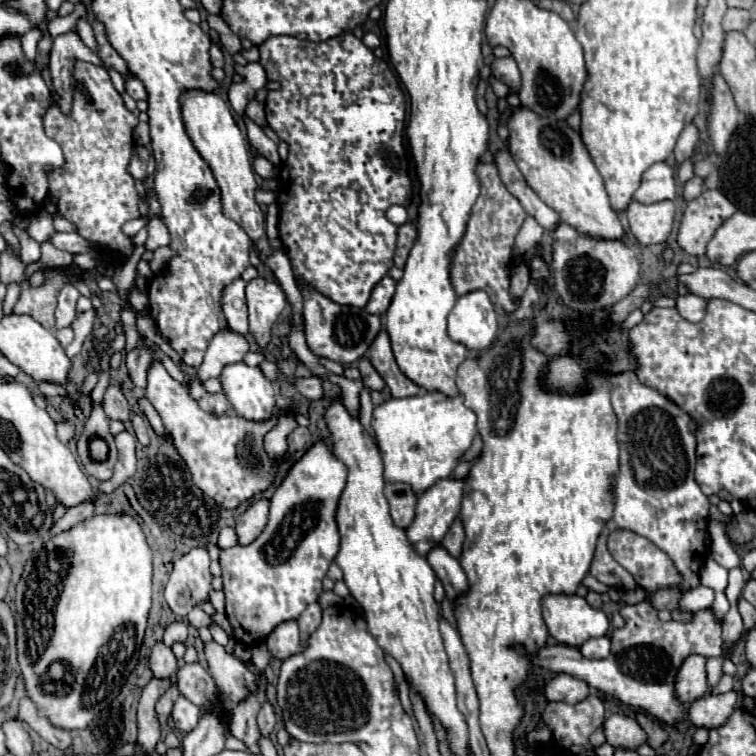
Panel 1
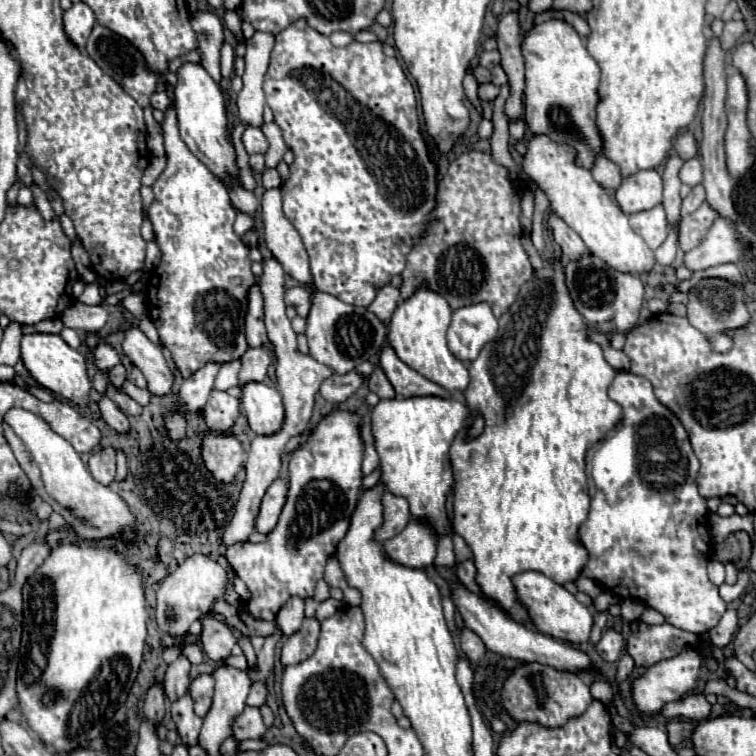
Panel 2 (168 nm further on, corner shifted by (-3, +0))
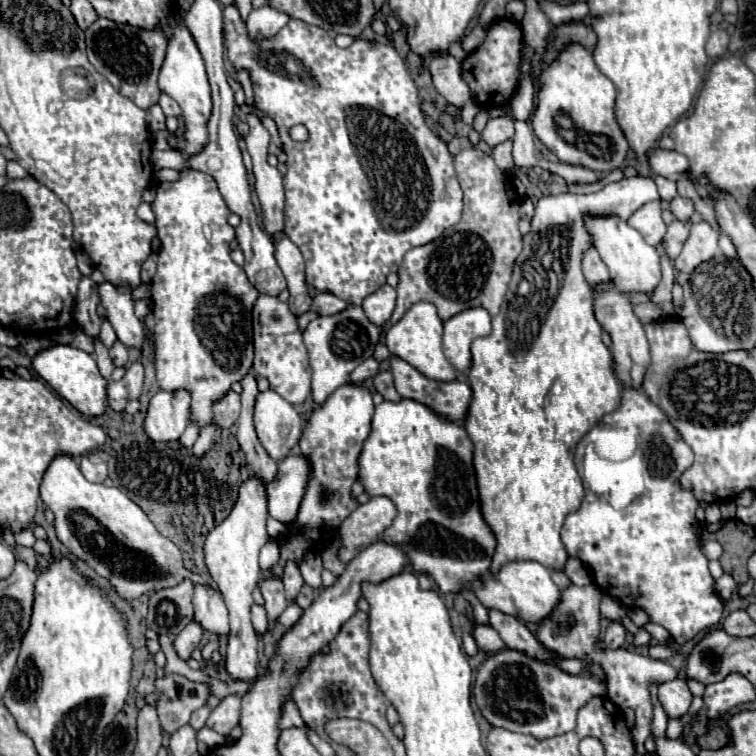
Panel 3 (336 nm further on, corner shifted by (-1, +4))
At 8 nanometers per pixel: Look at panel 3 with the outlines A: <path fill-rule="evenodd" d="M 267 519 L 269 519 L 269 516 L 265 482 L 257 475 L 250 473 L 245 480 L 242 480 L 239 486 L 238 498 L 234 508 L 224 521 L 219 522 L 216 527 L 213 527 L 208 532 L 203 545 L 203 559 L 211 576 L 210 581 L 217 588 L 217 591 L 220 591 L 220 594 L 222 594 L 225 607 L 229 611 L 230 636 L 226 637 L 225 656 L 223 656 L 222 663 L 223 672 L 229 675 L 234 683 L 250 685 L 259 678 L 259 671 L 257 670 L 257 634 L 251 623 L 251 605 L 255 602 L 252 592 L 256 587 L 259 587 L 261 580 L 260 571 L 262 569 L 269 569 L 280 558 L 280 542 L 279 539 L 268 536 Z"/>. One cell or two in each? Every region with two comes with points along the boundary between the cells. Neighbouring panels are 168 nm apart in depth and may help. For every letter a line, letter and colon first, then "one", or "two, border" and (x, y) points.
A: two, border (269, 537), (257, 554), (257, 565), (261, 569)

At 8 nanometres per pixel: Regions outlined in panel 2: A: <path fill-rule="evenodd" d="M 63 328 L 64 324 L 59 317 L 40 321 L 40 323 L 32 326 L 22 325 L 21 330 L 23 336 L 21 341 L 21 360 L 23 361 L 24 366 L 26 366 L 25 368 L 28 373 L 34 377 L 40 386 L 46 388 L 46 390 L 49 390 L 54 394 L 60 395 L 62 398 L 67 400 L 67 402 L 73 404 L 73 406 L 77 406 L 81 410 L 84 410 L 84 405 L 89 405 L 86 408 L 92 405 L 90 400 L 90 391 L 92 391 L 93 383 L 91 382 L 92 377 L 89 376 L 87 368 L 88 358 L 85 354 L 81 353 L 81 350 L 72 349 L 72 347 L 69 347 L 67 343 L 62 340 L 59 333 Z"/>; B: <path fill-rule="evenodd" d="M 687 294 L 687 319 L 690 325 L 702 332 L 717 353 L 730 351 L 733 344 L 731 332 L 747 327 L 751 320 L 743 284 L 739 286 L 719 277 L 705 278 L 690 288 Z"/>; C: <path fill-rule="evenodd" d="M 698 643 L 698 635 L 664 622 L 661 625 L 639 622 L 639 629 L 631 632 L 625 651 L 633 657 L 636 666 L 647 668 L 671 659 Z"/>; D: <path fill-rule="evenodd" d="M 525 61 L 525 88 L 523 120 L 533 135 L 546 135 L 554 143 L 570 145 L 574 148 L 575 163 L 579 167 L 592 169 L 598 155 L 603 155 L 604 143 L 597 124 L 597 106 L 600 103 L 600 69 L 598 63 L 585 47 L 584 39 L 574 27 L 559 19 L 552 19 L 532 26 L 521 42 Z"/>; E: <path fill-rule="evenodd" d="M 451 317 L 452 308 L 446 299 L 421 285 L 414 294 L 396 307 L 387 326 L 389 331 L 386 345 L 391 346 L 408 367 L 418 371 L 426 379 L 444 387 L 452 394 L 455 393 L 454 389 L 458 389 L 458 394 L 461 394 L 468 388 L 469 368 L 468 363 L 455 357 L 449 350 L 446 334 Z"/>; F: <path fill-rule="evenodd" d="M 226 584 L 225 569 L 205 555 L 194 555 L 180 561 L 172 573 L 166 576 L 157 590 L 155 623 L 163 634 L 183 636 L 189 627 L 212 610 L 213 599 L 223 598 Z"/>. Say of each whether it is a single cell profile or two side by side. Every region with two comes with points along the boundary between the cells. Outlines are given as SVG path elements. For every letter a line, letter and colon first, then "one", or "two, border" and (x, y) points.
A: two, border (58, 334), (34, 332), (23, 335)
B: one
C: one
D: one
E: one
F: one

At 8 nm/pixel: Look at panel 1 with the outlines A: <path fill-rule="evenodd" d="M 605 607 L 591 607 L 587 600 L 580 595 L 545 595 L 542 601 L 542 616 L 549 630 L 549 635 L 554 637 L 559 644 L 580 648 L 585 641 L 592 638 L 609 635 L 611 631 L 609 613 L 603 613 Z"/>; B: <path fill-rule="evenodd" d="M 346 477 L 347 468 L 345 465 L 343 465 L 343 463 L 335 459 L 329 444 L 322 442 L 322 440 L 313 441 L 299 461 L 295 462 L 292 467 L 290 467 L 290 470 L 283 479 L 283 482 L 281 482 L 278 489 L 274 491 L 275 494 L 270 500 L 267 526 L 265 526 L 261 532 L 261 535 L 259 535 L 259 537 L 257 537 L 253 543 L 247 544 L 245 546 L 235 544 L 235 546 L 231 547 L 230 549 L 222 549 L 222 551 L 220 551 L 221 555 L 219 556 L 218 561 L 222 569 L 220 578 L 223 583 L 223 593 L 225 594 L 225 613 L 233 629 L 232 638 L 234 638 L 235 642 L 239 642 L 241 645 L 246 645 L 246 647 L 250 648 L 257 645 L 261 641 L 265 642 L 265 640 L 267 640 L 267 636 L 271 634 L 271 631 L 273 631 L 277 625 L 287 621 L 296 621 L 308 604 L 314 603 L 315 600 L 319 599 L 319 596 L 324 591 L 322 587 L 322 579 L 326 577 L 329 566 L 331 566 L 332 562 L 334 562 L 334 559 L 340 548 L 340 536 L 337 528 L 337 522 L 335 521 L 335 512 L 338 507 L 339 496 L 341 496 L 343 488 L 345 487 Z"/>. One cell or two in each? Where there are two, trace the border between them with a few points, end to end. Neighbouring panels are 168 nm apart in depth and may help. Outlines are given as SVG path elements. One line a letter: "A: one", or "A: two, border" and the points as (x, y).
A: one
B: one

